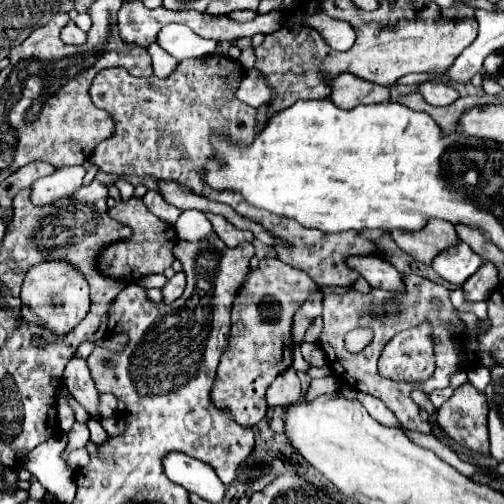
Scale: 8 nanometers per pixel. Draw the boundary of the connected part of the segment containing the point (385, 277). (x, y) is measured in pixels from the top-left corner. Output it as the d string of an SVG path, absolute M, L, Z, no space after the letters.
M349 256L345 264L359 272L359 276L363 276L373 288L403 290L403 274L379 256Z

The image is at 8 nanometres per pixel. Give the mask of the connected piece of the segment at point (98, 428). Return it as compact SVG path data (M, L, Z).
M91 420L89 422L89 430L91 430L91 442L97 446L97 448L101 448L103 444L107 444L107 440L111 440L111 436L105 432L105 428L99 424L99 422L95 422L95 420Z

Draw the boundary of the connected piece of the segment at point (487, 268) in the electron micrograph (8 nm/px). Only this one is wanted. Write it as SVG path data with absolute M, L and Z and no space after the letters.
M483 262L483 268L479 268L479 272L475 272L475 276L471 276L471 280L463 284L463 290L467 300L477 302L487 300L497 286L499 286L497 266L493 266L491 262Z

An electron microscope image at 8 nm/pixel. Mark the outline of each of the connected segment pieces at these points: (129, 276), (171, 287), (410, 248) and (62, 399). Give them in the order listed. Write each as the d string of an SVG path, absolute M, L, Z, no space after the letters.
M114 183L108 185L108 194L115 199L115 204L117 204L117 206L109 208L109 214L113 216L113 220L129 226L133 230L133 236L127 240L119 240L119 242L105 246L97 256L95 268L107 278L121 280L127 284L139 282L141 278L145 278L149 274L163 274L175 260L173 246L177 242L177 234L175 234L173 226L169 226L163 220L159 220L157 216L153 216L143 206L143 202L139 198L131 198L129 202L121 202L119 190Z
M177 272L163 288L163 296L165 296L165 302L173 302L177 300L185 290L185 272Z
M431 220L431 224L425 224L419 232L407 232L407 230L395 230L389 232L395 244L403 248L409 256L423 264L431 264L431 260L445 248L459 242L457 232L453 224L447 224L445 220Z
M61 388L59 396L57 396L57 418L59 418L59 426L61 430L69 432L71 424L75 424L75 412L69 404L69 398L67 398L67 388Z

